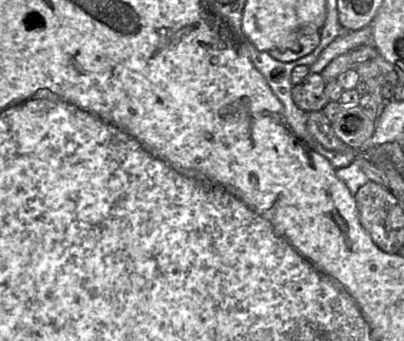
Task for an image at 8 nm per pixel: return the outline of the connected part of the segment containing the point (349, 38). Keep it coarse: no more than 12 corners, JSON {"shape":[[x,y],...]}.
{"shape":[[371,25],[341,34],[309,66],[320,74],[334,58],[372,43]]}

